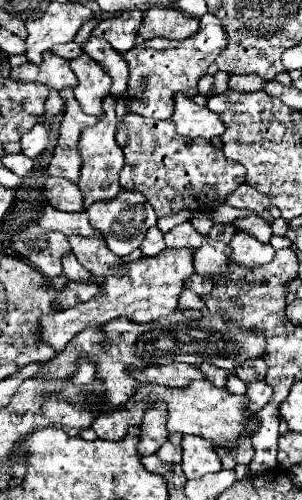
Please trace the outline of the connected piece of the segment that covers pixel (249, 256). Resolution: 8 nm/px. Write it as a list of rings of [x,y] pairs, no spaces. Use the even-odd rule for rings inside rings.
[[[237,231],[233,235],[233,239],[229,241],[231,247],[231,259],[237,265],[243,267],[257,267],[257,265],[265,265],[275,257],[275,251],[269,243],[261,243],[257,241],[253,235],[245,233],[245,231]]]

